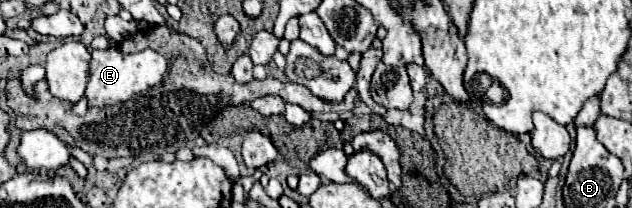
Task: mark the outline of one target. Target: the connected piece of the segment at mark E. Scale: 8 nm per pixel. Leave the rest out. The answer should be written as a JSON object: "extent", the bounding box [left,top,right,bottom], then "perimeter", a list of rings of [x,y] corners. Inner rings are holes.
{"extent":[85,48,167,108],"perimeter":[[[117,48],[93,50],[89,62],[89,82],[85,88],[85,98],[89,108],[107,108],[127,102],[139,92],[157,86],[167,72],[167,58],[155,50],[143,50],[137,54],[123,54]]]}

